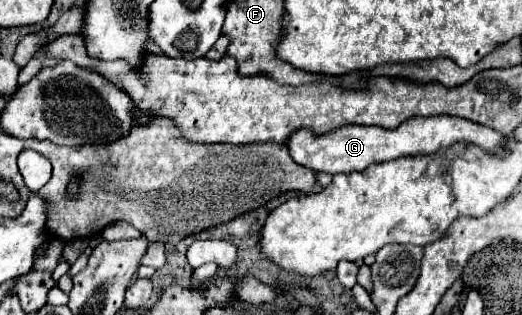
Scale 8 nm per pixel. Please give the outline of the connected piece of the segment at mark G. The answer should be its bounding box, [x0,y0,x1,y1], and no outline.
[285,116,505,174]

